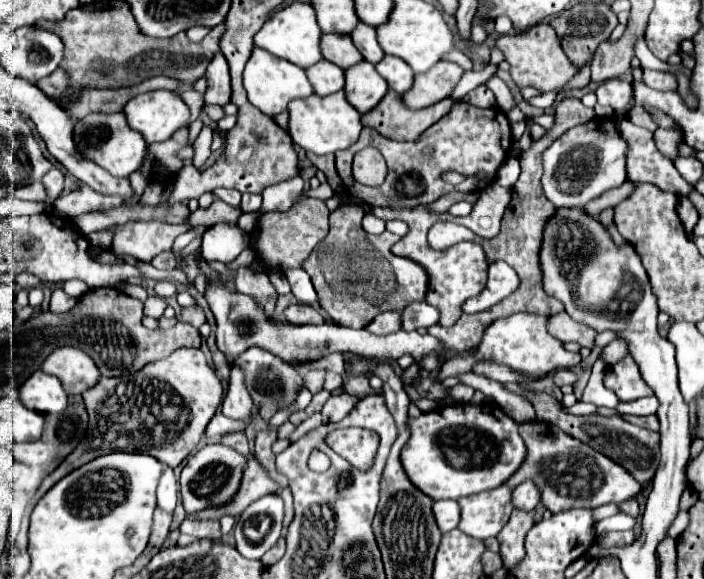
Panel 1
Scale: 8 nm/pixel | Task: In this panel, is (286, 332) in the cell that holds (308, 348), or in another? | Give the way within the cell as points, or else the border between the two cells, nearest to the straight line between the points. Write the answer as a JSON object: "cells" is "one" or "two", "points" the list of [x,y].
{"cells":"one","points":[[296,350]]}

